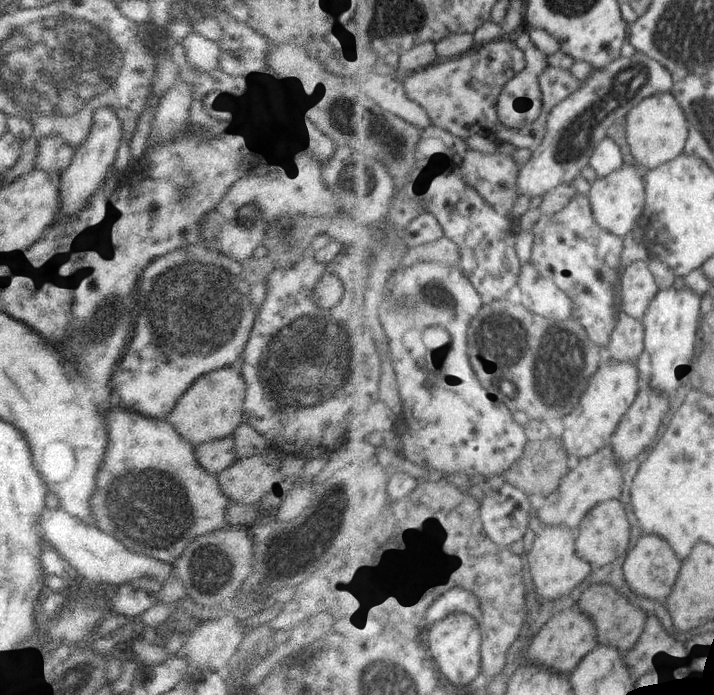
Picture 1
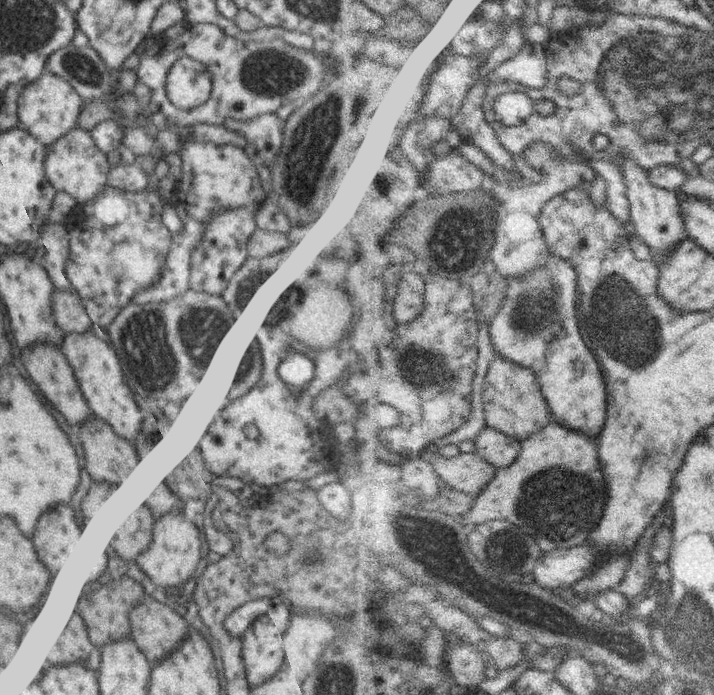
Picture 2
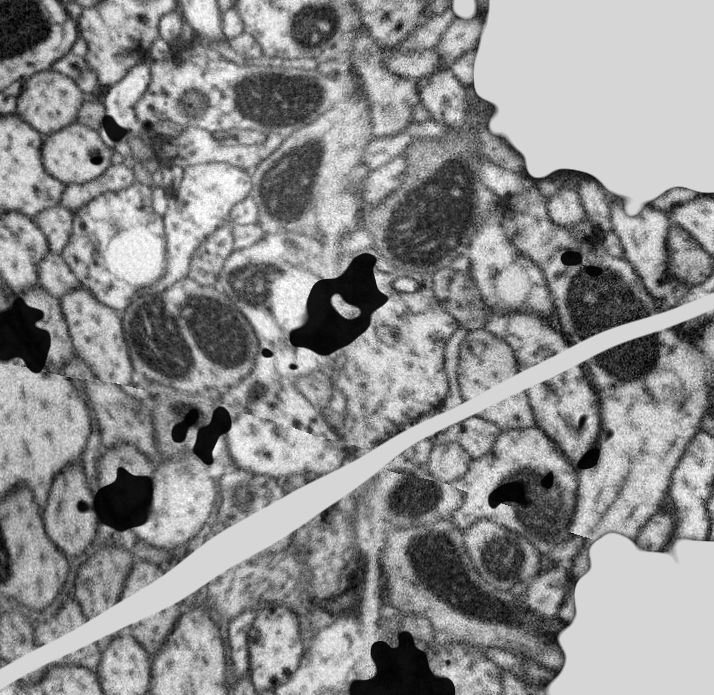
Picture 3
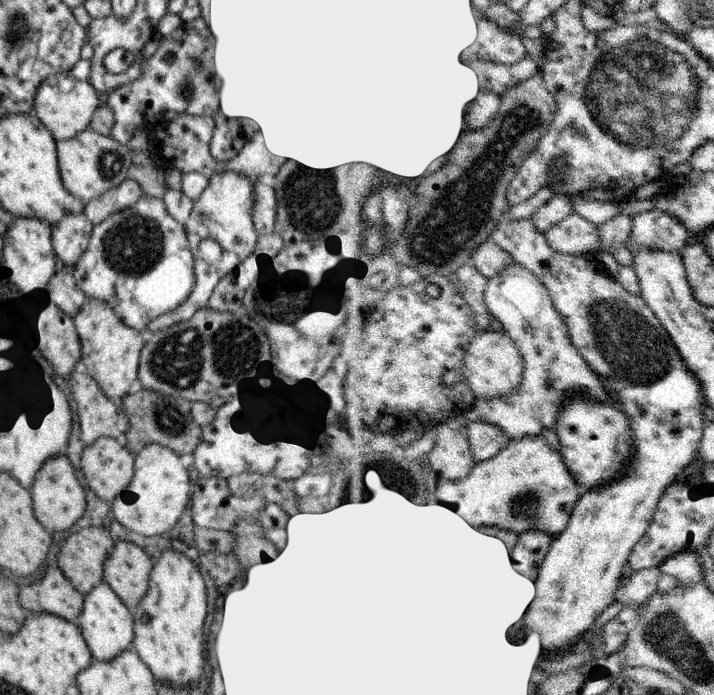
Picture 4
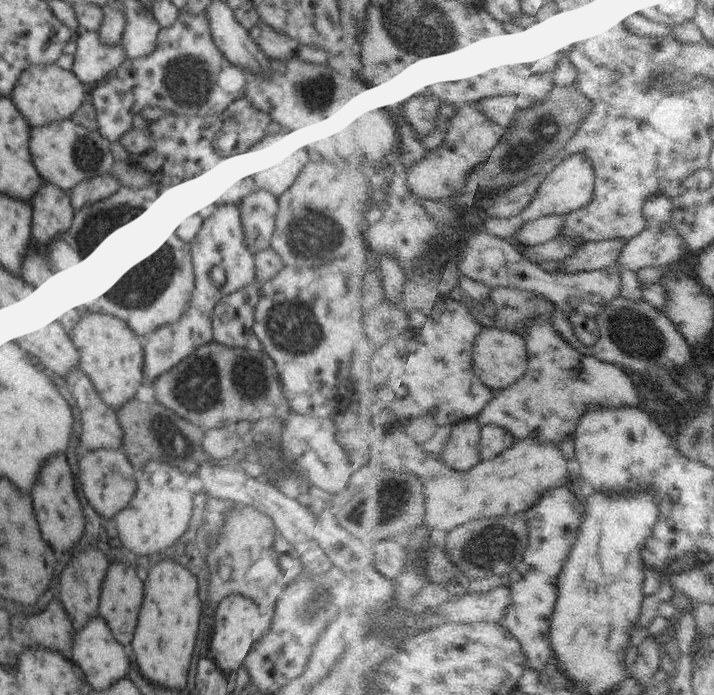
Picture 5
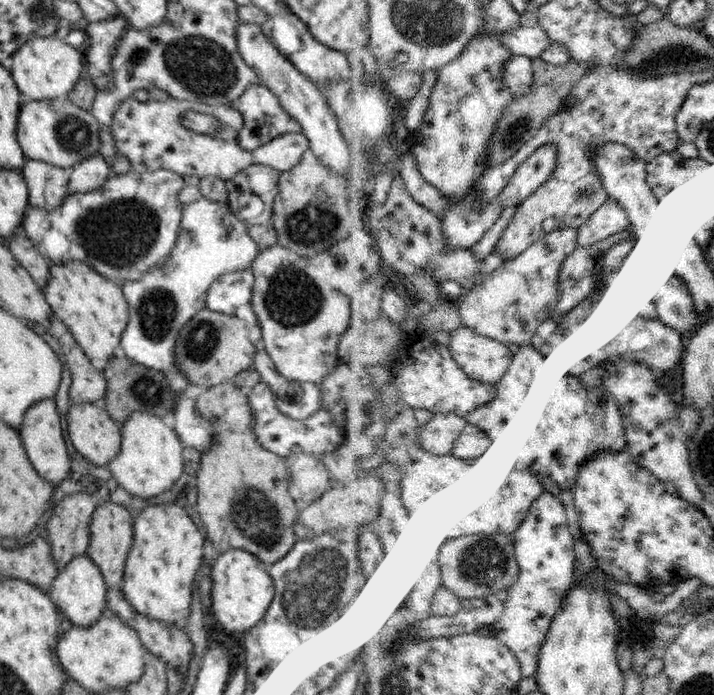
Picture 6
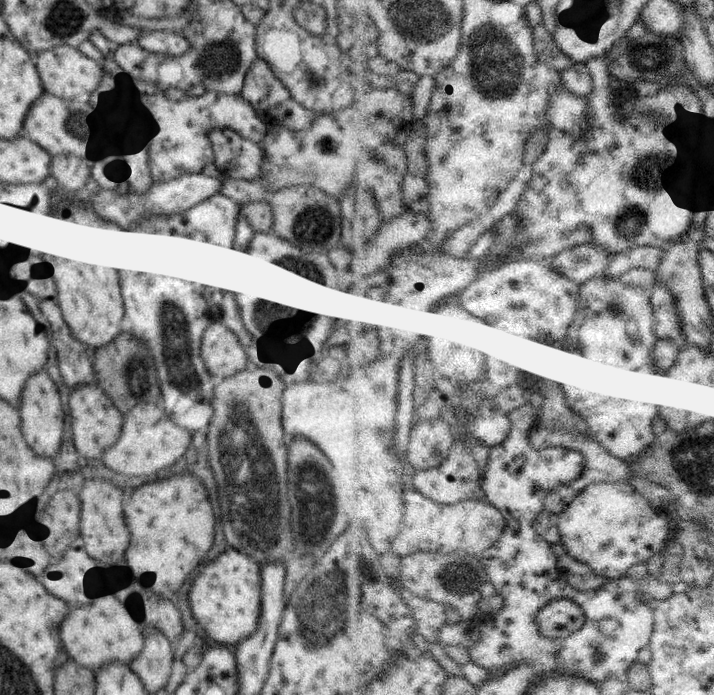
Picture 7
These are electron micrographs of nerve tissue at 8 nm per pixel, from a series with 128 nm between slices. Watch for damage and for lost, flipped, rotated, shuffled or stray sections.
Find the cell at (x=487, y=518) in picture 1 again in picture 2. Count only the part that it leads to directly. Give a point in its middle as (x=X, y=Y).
(x=219, y=542)

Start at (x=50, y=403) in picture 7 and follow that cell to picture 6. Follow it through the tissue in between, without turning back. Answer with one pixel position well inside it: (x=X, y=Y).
(x=43, y=432)

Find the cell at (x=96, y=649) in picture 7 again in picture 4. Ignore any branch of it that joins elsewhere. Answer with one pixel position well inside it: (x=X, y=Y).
(x=122, y=692)

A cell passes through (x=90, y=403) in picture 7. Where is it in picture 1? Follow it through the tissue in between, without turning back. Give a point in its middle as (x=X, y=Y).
(x=603, y=535)

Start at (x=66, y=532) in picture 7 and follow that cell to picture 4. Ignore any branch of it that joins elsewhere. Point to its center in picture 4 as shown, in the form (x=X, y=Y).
(x=82, y=559)

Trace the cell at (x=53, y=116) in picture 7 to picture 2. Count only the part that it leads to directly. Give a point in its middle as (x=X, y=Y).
(x=73, y=164)

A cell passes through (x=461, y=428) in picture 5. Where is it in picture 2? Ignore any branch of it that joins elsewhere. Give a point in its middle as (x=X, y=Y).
(x=470, y=472)

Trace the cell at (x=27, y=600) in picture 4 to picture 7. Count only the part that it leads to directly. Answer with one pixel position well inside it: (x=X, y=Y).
(x=27, y=550)

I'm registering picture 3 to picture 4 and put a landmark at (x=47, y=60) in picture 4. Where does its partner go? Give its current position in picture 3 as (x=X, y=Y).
(x=38, y=53)

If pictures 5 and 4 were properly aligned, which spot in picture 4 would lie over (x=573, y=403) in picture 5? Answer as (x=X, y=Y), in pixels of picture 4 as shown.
(x=567, y=416)

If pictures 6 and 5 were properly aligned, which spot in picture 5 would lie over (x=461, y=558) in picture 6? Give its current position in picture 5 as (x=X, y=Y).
(x=457, y=545)

